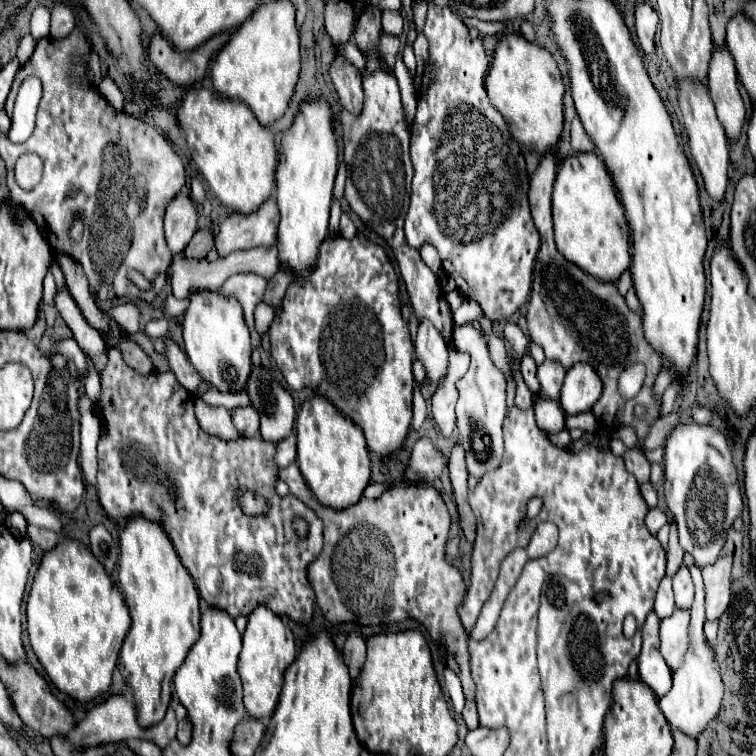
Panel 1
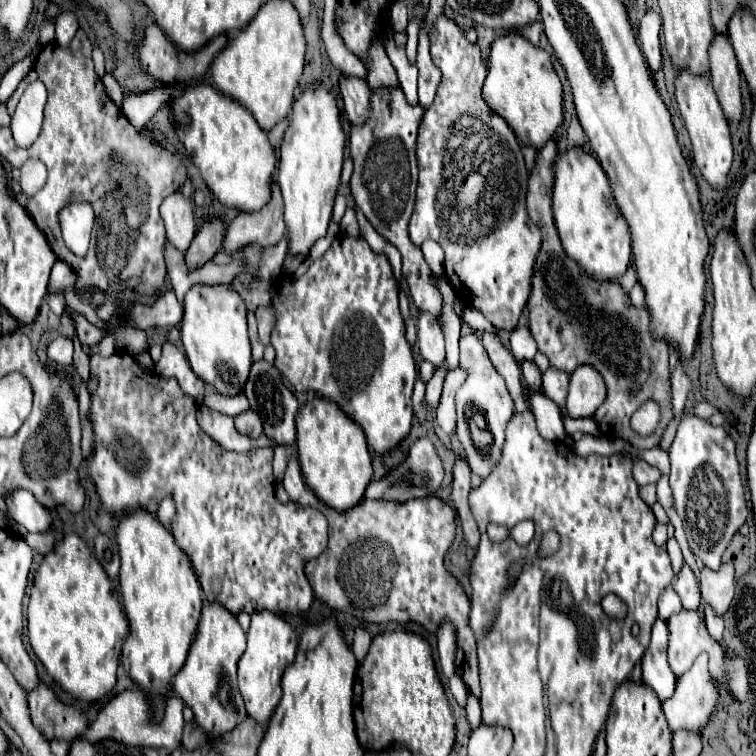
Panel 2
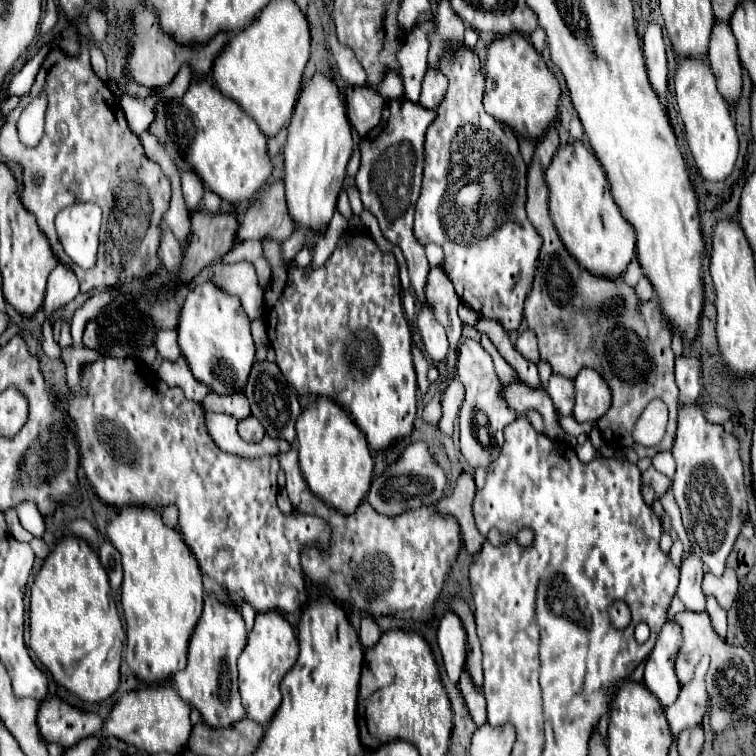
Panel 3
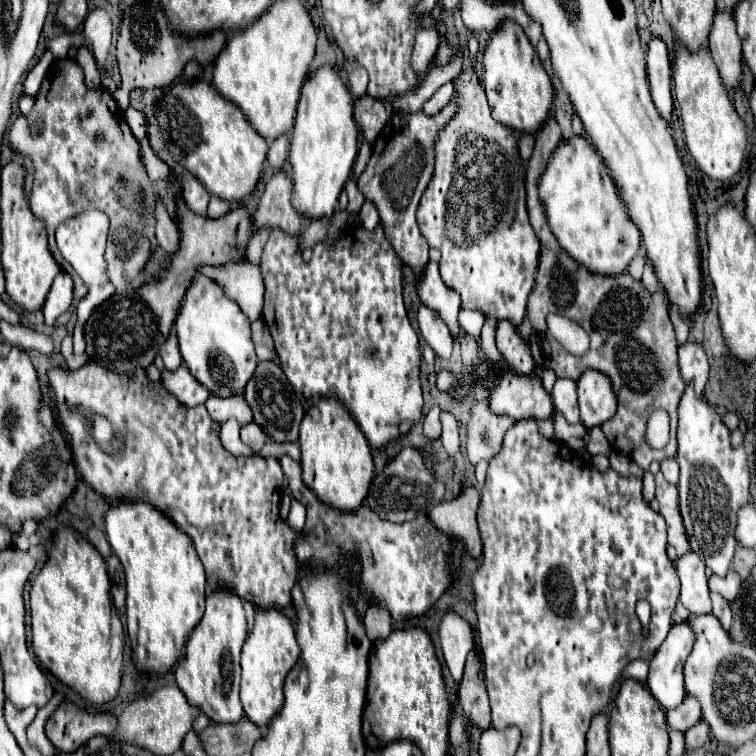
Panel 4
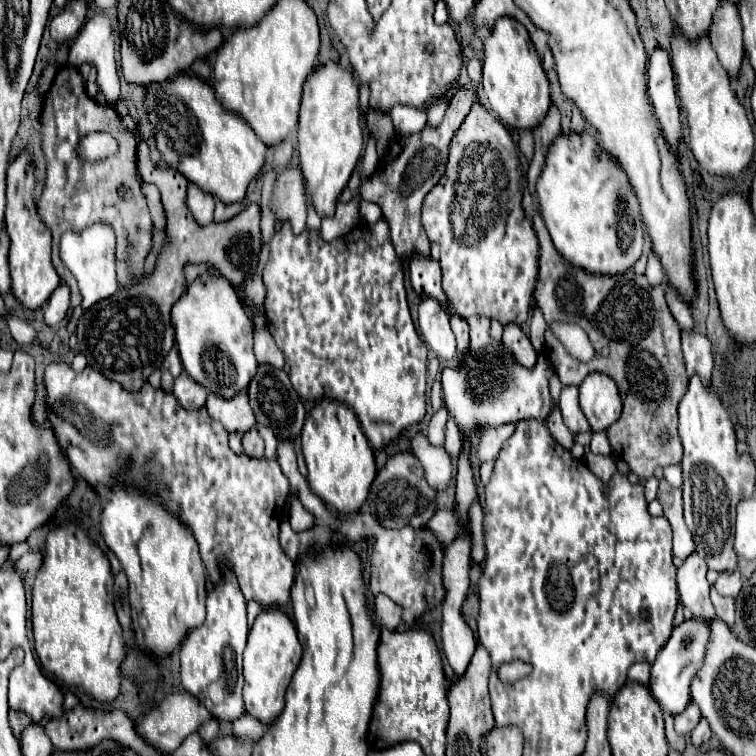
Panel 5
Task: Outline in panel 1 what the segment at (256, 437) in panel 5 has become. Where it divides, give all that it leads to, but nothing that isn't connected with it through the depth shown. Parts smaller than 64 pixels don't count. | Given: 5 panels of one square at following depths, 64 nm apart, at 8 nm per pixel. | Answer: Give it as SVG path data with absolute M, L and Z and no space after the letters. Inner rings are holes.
M252 406L232 410L232 420L234 420L236 430L242 436L252 436L254 438L254 436L260 434L260 416Z

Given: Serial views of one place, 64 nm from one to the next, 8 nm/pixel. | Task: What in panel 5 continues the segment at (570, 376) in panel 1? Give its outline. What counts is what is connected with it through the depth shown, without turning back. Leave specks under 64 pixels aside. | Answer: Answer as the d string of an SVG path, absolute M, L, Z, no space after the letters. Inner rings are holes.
M594 372L580 386L580 408L592 432L604 432L620 418L622 400L616 384L608 376Z

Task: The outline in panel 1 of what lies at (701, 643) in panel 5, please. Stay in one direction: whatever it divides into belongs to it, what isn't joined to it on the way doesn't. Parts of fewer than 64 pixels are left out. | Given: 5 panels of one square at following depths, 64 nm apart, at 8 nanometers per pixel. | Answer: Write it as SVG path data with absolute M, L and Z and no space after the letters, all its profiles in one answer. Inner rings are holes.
M650 612L644 624L644 644L638 656L638 670L644 684L648 684L660 698L672 688L672 670L660 656L660 618Z

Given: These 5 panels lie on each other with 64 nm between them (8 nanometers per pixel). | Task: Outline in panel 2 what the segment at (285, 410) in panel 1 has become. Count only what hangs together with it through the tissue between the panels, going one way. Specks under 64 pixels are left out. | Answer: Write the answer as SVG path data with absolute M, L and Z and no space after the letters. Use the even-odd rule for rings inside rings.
M266 360L254 362L250 378L244 386L244 394L250 402L250 408L262 418L264 422L264 434L272 440L276 440L278 444L292 444L296 440L296 428L294 428L294 418L298 412L298 400L296 396L284 386L280 372L268 364Z

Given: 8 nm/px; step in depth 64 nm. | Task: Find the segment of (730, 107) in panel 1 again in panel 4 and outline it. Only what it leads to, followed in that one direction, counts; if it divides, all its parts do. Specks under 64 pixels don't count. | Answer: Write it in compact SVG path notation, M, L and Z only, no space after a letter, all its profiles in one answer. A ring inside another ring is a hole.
M732 10L716 12L708 48L720 70L720 76L724 78L724 86L728 90L738 86L742 76L742 44L736 32L736 18Z

